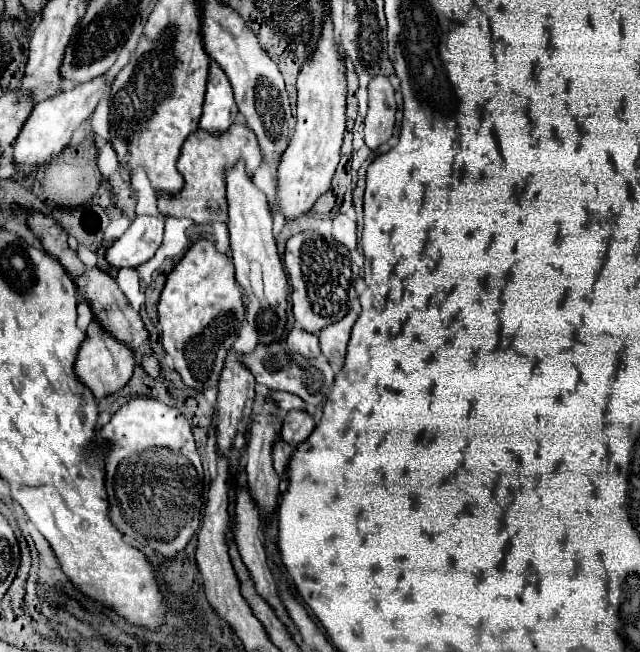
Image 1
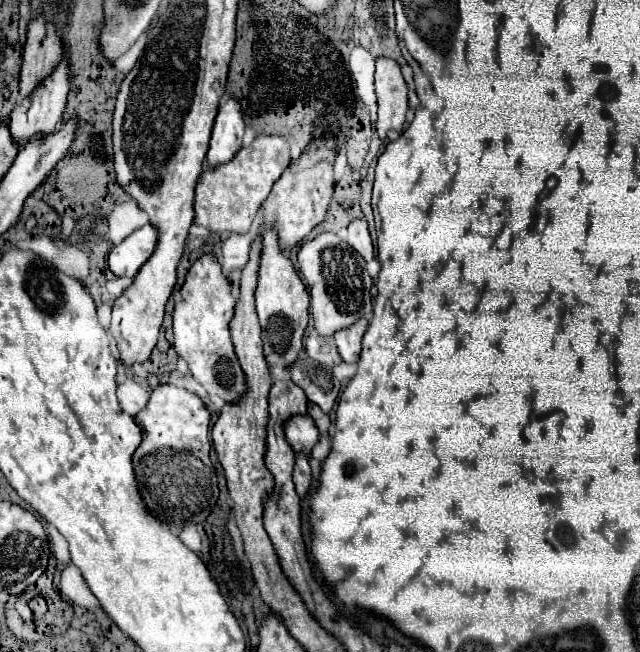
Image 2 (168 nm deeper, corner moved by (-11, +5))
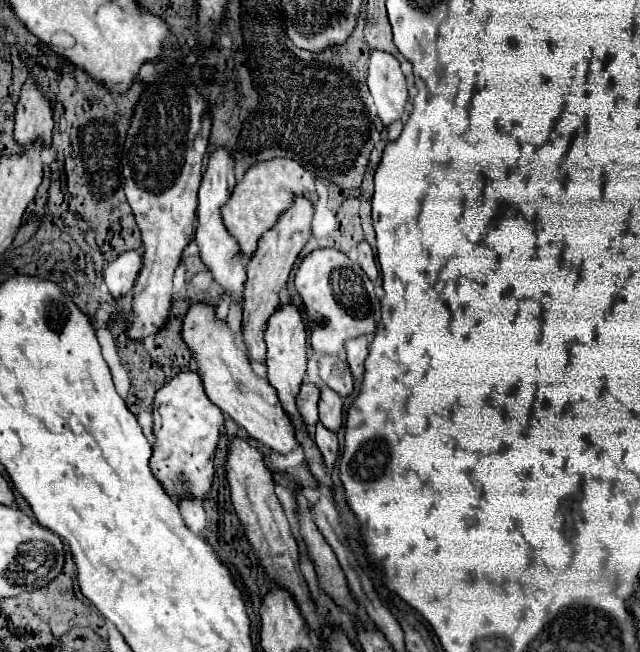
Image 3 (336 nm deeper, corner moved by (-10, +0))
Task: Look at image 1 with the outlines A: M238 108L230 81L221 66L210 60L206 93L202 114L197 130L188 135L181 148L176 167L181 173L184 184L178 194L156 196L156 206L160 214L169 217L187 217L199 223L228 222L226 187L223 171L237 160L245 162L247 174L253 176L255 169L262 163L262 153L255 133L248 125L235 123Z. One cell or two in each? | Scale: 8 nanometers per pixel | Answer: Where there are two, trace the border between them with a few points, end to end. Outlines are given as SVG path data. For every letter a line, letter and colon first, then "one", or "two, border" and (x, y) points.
A: two, border (234, 122), (217, 133), (208, 131), (200, 126), (198, 127)

